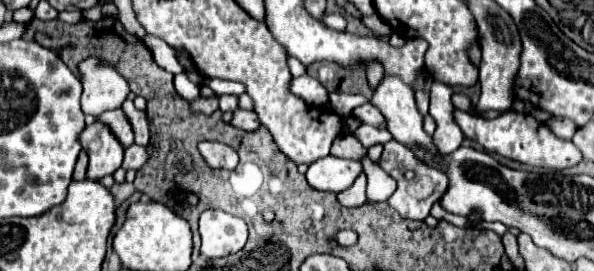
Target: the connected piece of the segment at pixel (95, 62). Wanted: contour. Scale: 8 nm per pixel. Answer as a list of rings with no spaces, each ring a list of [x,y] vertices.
[[[86,58],[80,62],[82,74],[82,110],[98,118],[106,110],[116,110],[126,100],[130,88],[114,66],[100,62],[98,58]]]

